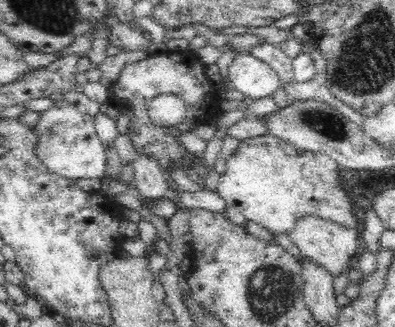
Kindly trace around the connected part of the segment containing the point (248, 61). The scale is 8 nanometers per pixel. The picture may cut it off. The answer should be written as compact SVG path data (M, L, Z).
M249 53L239 54L232 61L228 78L232 89L252 99L271 97L282 86L279 74Z

